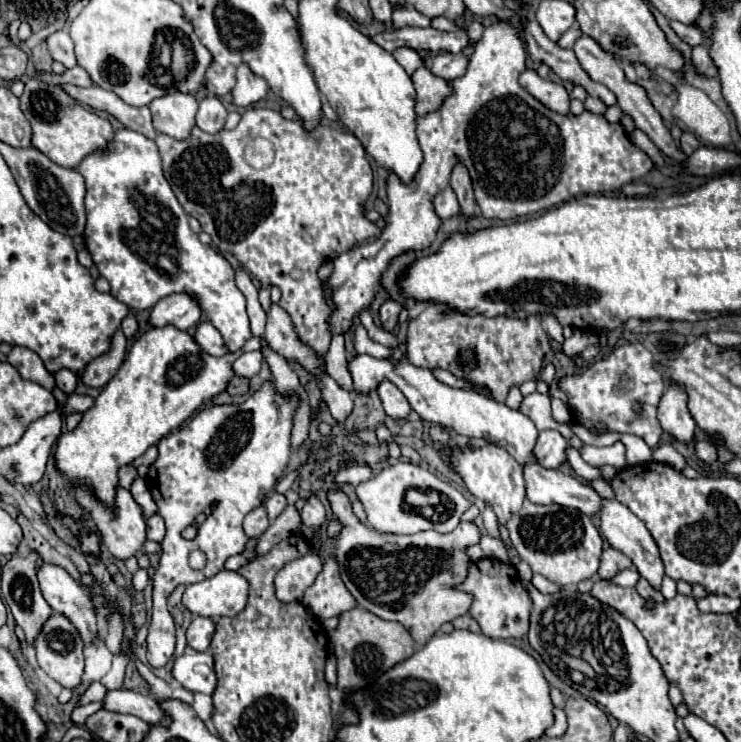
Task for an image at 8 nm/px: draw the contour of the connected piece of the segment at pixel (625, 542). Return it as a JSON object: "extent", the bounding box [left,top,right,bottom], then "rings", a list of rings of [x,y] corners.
{"extent":[600,499,664,591],"rings":[[[604,499],[602,513],[600,513],[600,529],[602,529],[602,535],[608,539],[608,543],[614,549],[628,555],[632,559],[632,563],[636,565],[638,573],[642,577],[646,577],[648,583],[656,591],[660,591],[662,579],[664,579],[664,563],[660,563],[660,551],[656,551],[656,541],[652,539],[652,535],[648,535],[648,529],[644,527],[644,523],[640,523],[640,519],[636,519],[636,515],[632,515],[632,511],[628,511],[628,507],[618,503],[616,499],[612,499],[612,501]]]}

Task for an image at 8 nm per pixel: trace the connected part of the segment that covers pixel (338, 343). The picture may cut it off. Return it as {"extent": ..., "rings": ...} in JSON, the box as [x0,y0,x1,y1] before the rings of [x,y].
{"extent":[326,335,352,391],"rings":[[[334,335],[330,349],[326,353],[326,371],[332,379],[336,379],[336,383],[348,391],[352,391],[352,379],[350,373],[346,369],[346,343],[344,343],[344,335]]]}

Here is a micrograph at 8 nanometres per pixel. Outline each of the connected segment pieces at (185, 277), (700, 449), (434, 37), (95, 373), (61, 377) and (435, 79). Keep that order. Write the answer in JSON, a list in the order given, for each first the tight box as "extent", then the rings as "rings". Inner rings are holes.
[{"extent":[76,129,250,351],"rings":[[[120,129],[114,133],[114,139],[108,143],[106,149],[94,151],[82,159],[76,171],[86,181],[86,229],[84,229],[84,243],[90,251],[94,265],[98,267],[100,275],[106,277],[112,285],[110,293],[128,305],[130,309],[144,311],[152,309],[162,297],[170,293],[192,293],[200,299],[202,311],[208,315],[210,323],[222,333],[224,343],[230,351],[238,351],[250,337],[250,321],[246,313],[246,299],[242,291],[236,287],[234,269],[230,263],[216,253],[210,245],[202,245],[198,235],[192,233],[188,227],[188,215],[184,213],[182,205],[178,203],[172,187],[168,185],[162,173],[162,161],[158,155],[158,147],[152,139],[144,137],[132,129]],[[168,247],[176,247],[178,255],[172,267],[162,269],[160,257],[166,255]]]},{"extent":[694,441,718,465],"rings":[[[698,441],[694,449],[696,449],[696,457],[698,457],[700,461],[704,461],[706,465],[712,465],[712,463],[718,461],[718,453],[716,453],[716,447],[714,447],[712,443],[708,443],[708,441]]]},{"extent":[370,27,468,53],"rings":[[[404,27],[394,31],[382,31],[374,37],[370,37],[376,45],[386,49],[388,53],[394,53],[400,47],[410,47],[414,51],[426,51],[426,53],[438,53],[438,51],[450,51],[460,53],[468,45],[466,31],[438,31],[432,27]]]},{"extent":[80,329,126,387],"rings":[[[118,329],[112,337],[112,351],[96,357],[92,363],[88,363],[88,367],[84,369],[84,373],[80,375],[82,383],[88,387],[104,387],[112,375],[118,371],[118,367],[124,361],[124,353],[126,353],[126,337],[122,333],[122,329]]]},{"extent":[54,369,78,393],"rings":[[[60,369],[58,373],[54,373],[56,387],[60,387],[64,393],[74,393],[76,389],[76,383],[78,383],[78,377],[68,371],[68,369]]]},{"extent":[412,67,452,117],"rings":[[[418,67],[412,75],[412,83],[416,87],[416,113],[420,117],[438,111],[444,103],[444,99],[448,99],[448,95],[452,95],[452,85],[446,79],[440,79],[438,75],[432,75],[432,71],[428,71],[428,67]]]}]

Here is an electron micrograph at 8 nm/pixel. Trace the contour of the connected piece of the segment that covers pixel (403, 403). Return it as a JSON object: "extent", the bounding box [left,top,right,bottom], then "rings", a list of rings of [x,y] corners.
{"extent":[378,381,412,421],"rings":[[[384,381],[378,385],[378,395],[382,399],[382,405],[384,405],[384,411],[386,415],[390,415],[392,419],[398,419],[398,421],[406,421],[412,407],[410,403],[406,401],[404,393],[390,381]]]}

